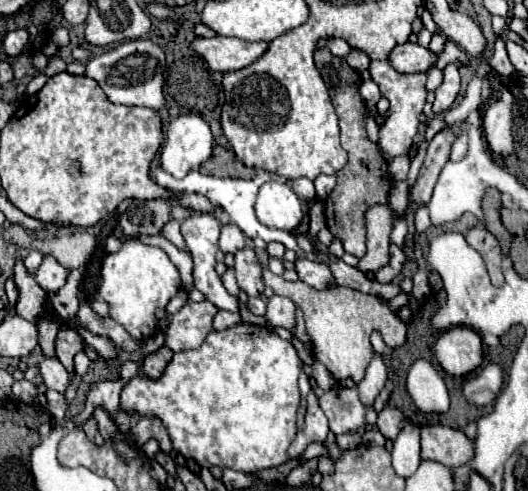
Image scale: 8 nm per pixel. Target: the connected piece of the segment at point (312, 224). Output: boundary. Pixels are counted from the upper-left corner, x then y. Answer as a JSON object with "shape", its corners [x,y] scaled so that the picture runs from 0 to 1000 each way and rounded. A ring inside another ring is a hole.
{"shape":[[[597,409],[585,422],[585,479],[589,487],[597,487],[597,479],[604,475],[604,466],[616,462],[616,434],[612,434],[612,418],[604,409]]]}

